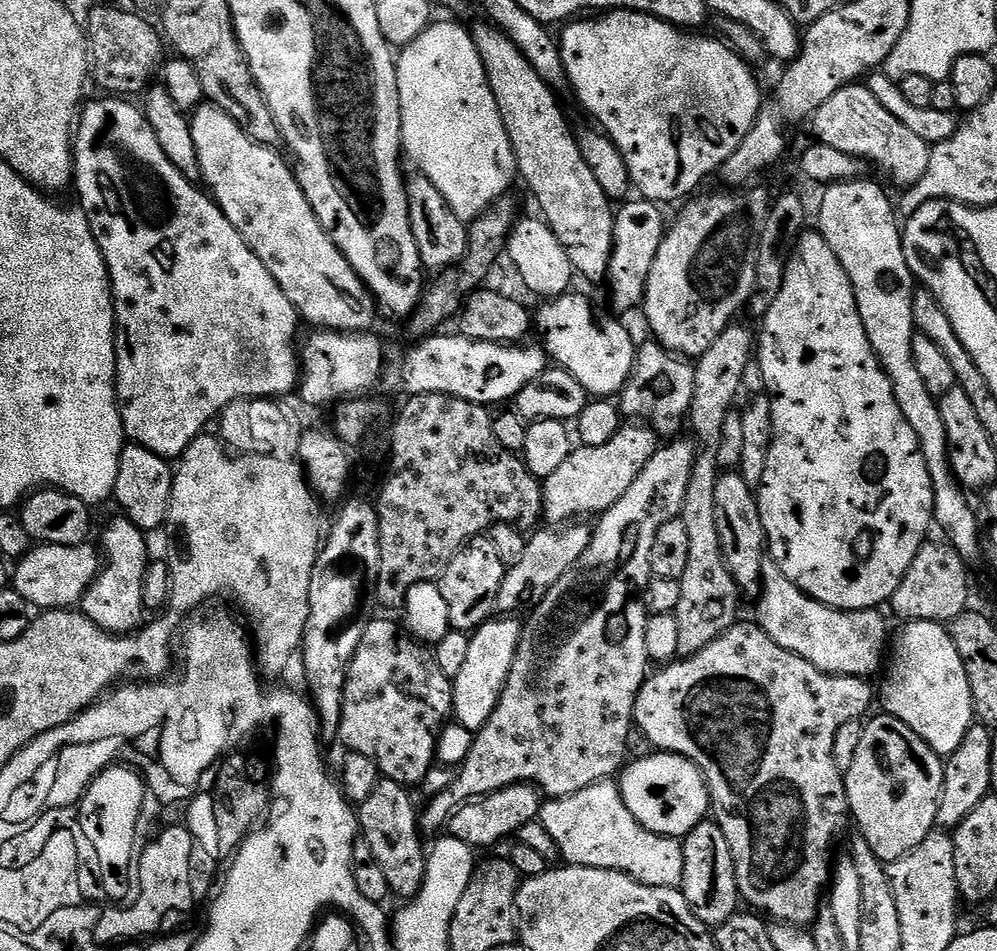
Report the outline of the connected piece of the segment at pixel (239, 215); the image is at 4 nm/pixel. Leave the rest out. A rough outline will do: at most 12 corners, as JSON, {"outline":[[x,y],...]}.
{"outline":[[226,110],[191,113],[199,173],[297,312],[363,332],[375,296],[295,171]]}

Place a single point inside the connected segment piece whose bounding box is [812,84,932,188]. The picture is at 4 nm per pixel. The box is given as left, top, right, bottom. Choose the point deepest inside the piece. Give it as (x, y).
(852, 120)

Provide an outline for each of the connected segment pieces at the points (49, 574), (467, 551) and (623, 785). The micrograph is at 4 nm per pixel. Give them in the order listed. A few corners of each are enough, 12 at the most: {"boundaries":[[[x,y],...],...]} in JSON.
{"boundaries":[[[40,542],[10,584],[37,610],[72,610],[101,567],[92,542]],[[490,538],[472,540],[438,585],[455,631],[493,619],[505,571]],[[661,751],[619,773],[630,812],[664,838],[709,815],[707,779]]]}

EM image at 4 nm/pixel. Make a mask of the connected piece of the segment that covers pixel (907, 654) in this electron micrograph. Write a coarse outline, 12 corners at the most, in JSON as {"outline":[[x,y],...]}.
{"outline":[[951,631],[895,637],[879,703],[942,758],[974,723]]}

